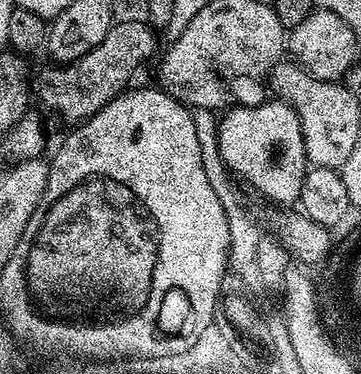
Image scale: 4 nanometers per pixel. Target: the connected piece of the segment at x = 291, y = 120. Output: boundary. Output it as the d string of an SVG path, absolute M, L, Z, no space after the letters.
M268 100L256 106L230 107L218 119L218 141L224 165L239 182L248 182L271 202L298 199L309 163L299 117L289 103Z

